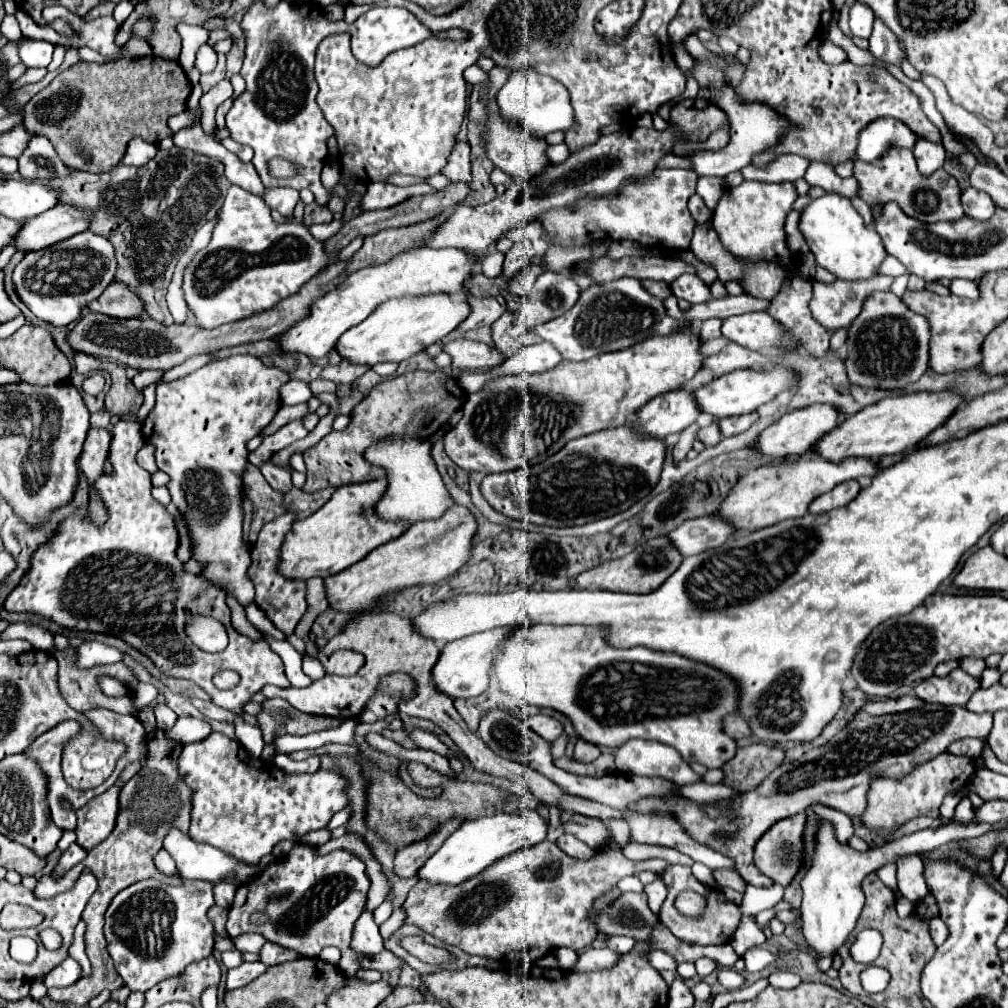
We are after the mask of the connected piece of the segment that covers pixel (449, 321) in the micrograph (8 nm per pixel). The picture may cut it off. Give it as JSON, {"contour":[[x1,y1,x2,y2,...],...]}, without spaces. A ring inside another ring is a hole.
{"contour":[[422,295,412,299,390,299,382,303,362,323,344,331,336,341,336,351,342,359,354,365,376,365,382,361,404,361,440,341,444,335,456,329,456,325,470,313,468,303,460,295]]}

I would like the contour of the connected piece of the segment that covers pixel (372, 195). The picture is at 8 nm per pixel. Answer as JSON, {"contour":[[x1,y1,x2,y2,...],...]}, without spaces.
{"contour":[[370,183,366,193,360,197,358,207,362,211,374,211,374,209,388,209,394,207,414,195,426,195,436,191,430,185,410,185,410,187,396,187,390,183]]}

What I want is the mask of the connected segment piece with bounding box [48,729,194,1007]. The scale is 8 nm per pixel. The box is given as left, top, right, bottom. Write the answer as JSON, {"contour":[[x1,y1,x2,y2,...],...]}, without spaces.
{"contour":[[156,729,148,735,148,757,146,765,120,789,120,811,116,819,116,827,112,835,88,851,88,857,82,861,86,869,90,869,98,879,98,889,88,901,88,907,84,909,82,919,86,921,86,955,92,963,92,973,82,975,74,985,66,989,48,989,48,997,54,1003,74,1003,78,1007,88,1005,90,999,94,999,104,989,118,989,124,985,120,975,116,973,112,959,106,951,104,941,104,913,110,905,110,901,128,885,138,883,142,879,158,879,166,885,182,885,178,877,166,877,162,875,154,863,152,855,162,847,164,837,172,827,178,827,180,831,188,833,190,827,190,811,192,811,192,789,180,779,178,775,178,757,182,753,182,743,170,739,164,731]]}

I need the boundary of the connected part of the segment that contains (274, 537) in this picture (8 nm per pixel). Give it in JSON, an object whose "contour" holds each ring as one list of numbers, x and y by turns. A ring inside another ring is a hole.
{"contour":[[286,513,270,523,266,523,258,535,258,541,252,545,250,549,250,557,252,563,248,567,248,579,254,583,256,587,256,605,266,613,266,617,278,627,282,629,286,635,292,635,298,621,302,619,302,615,306,613,306,583,304,581,290,581,284,579,278,571,278,551,280,551,280,543,284,539,284,535,288,533,288,529,294,523,294,515]]}

